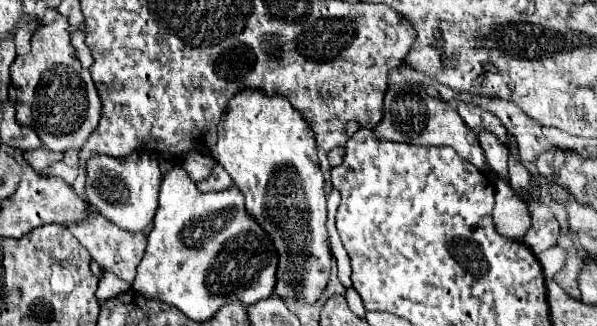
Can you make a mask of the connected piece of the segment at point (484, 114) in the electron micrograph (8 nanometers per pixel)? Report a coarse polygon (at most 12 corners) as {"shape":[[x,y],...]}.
{"shape":[[458,103],[456,111],[472,129],[494,129],[506,143],[506,127],[494,113]]}

